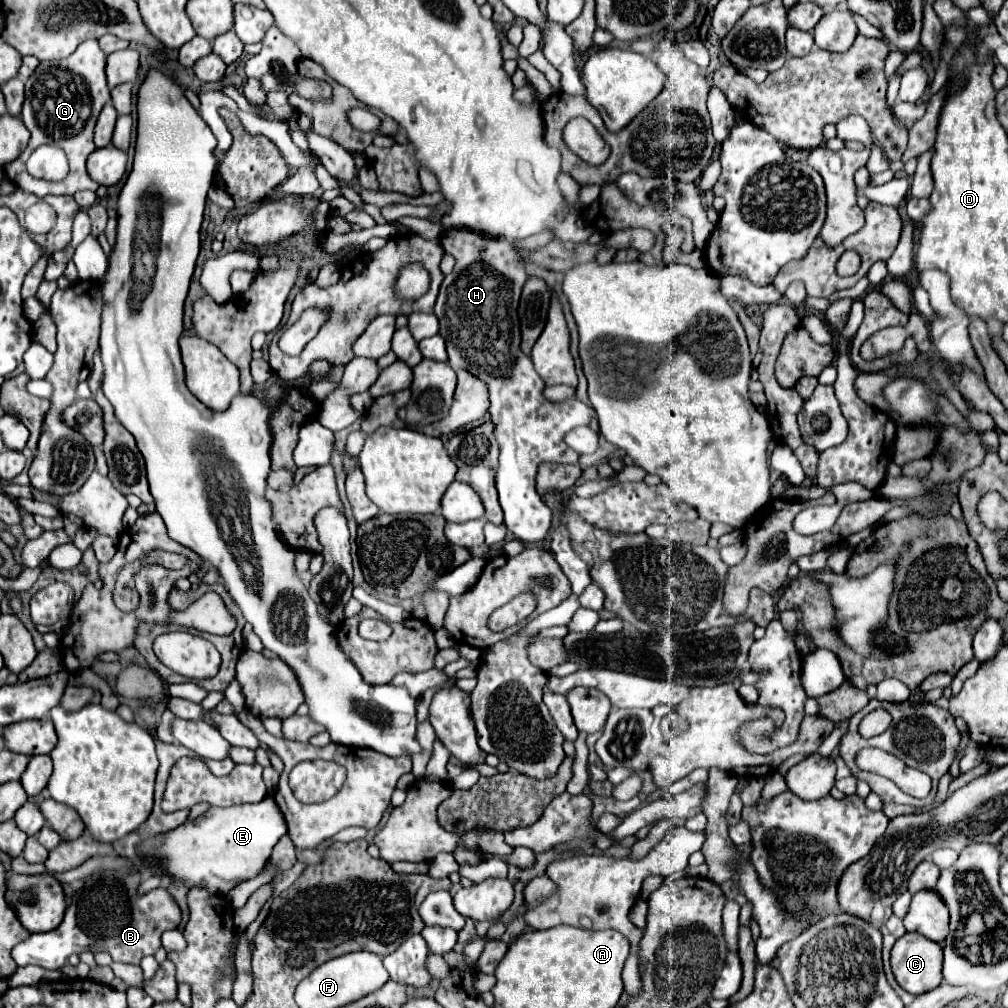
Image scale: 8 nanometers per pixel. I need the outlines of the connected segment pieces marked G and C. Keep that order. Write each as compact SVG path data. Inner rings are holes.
M98 40L82 42L76 52L62 60L40 62L34 74L26 80L26 100L22 108L22 122L30 130L32 138L28 148L12 164L4 168L6 176L24 192L44 198L48 194L68 194L72 196L78 190L96 190L98 184L86 172L86 158L96 150L92 140L92 130L98 120L98 114L106 102L110 102L110 88L106 84L106 54L100 50ZM40 144L54 144L62 148L68 156L70 170L64 180L48 182L28 174L26 160Z
M904 934L892 948L892 972L896 982L910 994L930 992L942 982L942 946L920 936Z

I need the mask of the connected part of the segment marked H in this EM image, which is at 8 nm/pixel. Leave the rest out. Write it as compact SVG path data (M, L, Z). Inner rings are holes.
M446 228L440 236L440 244L448 254L456 258L454 270L444 278L440 286L440 294L436 300L436 318L440 320L440 336L446 340L448 364L458 370L464 368L478 378L488 382L490 390L490 416L496 426L496 438L500 442L500 464L496 474L496 488L500 506L504 510L504 524L508 530L522 540L524 544L542 542L552 524L552 512L544 506L542 496L536 492L536 470L540 462L560 462L560 464L578 464L578 452L564 444L564 434L576 426L588 426L590 418L596 416L592 408L582 404L578 398L568 398L564 402L550 402L542 396L544 382L536 374L532 360L520 348L520 322L516 316L518 300L522 286L528 280L524 270L524 260L520 252L502 238L492 238L480 232L472 232L466 228Z

